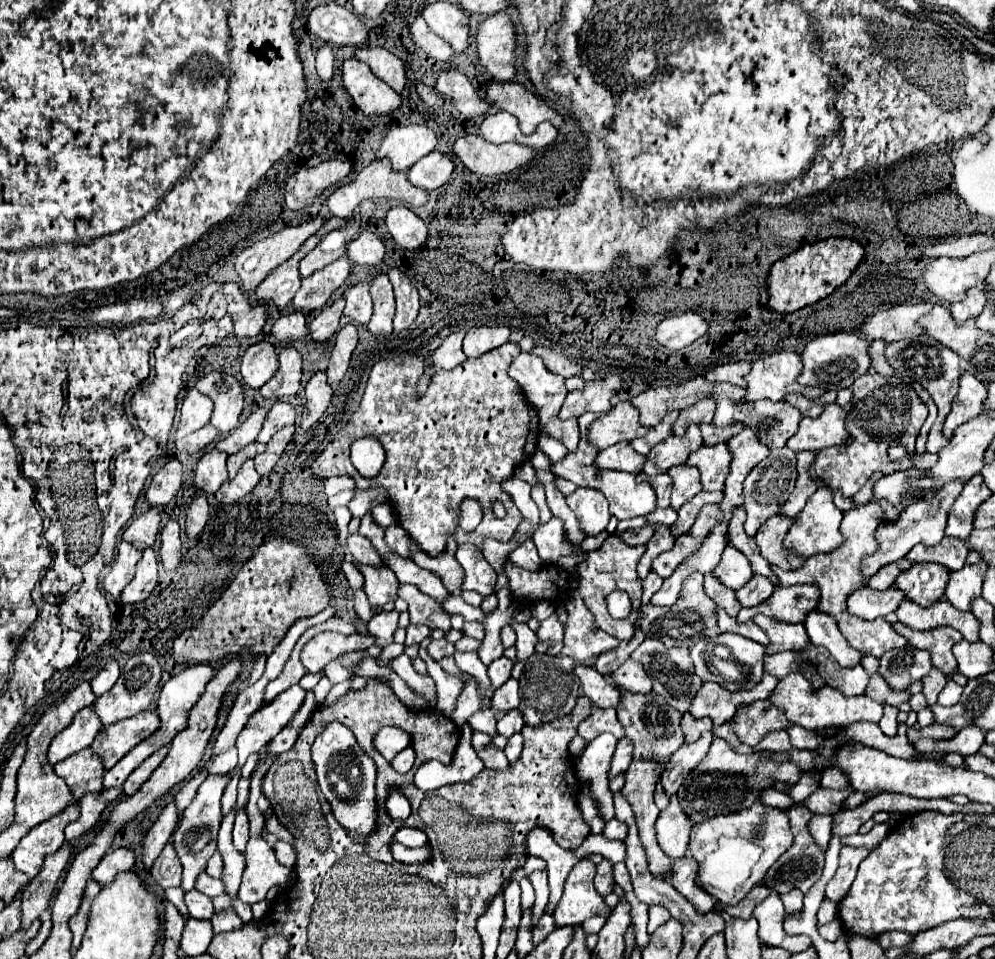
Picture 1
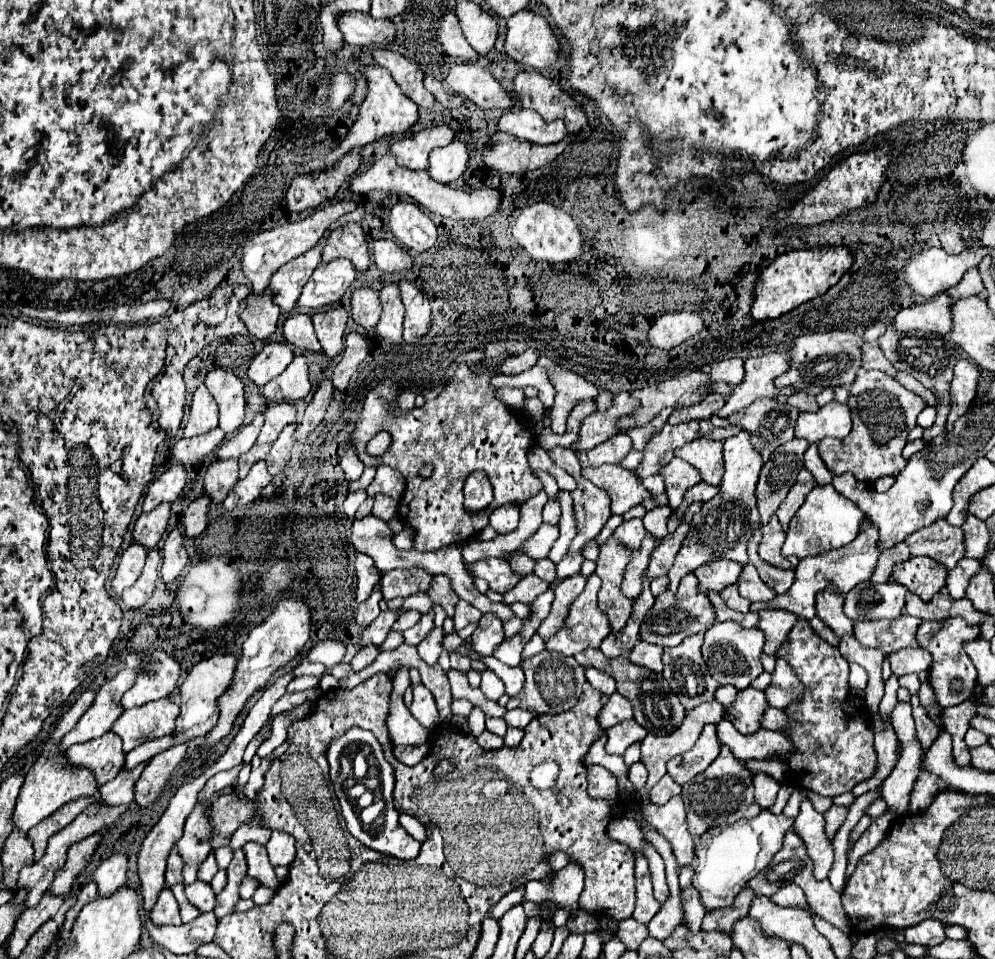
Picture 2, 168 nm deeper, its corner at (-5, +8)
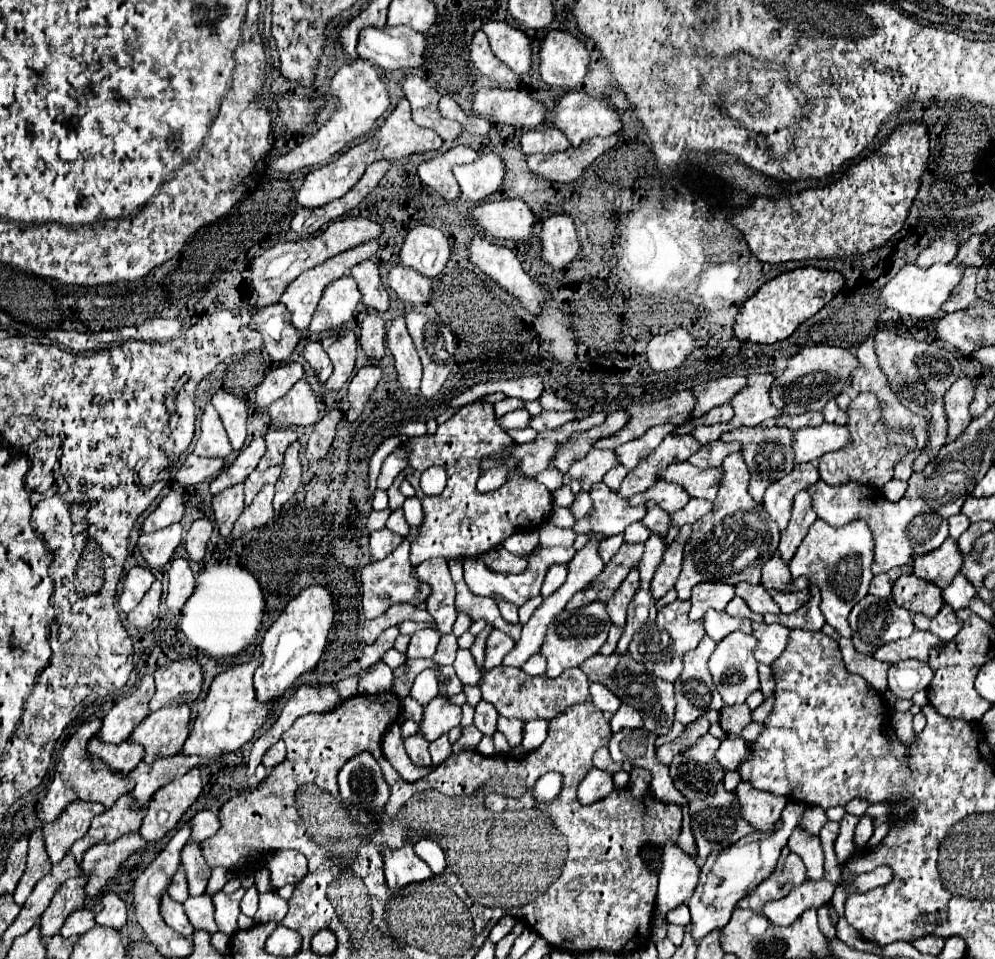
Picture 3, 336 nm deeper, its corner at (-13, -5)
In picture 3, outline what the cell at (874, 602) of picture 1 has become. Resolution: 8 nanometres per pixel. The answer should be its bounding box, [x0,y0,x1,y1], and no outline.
[849,594,913,654]

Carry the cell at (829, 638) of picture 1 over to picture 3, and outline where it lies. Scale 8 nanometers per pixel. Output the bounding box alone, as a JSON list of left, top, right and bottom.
[789,520,873,638]

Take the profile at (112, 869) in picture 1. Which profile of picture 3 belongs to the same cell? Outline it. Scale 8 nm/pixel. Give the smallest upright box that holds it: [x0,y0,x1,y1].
[95,892,127,930]

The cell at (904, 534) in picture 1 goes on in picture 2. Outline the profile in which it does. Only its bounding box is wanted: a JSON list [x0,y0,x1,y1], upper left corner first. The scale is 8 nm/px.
[751,527,881,621]

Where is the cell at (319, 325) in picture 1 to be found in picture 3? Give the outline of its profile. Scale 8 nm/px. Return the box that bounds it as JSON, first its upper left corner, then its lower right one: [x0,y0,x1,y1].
[321,330,357,392]

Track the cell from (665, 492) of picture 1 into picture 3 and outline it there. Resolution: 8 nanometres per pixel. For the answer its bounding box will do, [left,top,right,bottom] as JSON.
[641,502,671,536]

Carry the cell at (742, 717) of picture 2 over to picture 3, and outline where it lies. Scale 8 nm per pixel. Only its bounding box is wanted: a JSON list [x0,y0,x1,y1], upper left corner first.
[719,704,751,736]

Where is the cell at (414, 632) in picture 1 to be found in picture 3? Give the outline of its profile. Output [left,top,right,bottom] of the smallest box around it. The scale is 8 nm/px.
[407,628,441,658]

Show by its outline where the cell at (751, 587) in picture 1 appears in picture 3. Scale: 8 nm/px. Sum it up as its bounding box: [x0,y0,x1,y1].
[735,582,779,614]

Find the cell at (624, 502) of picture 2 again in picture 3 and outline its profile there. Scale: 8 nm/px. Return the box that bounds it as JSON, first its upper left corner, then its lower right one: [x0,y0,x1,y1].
[573,482,645,538]

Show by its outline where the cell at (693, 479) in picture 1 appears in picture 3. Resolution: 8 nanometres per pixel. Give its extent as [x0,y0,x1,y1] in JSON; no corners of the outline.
[627,482,689,514]

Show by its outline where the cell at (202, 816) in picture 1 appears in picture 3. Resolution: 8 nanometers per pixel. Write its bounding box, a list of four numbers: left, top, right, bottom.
[181,842,211,896]

